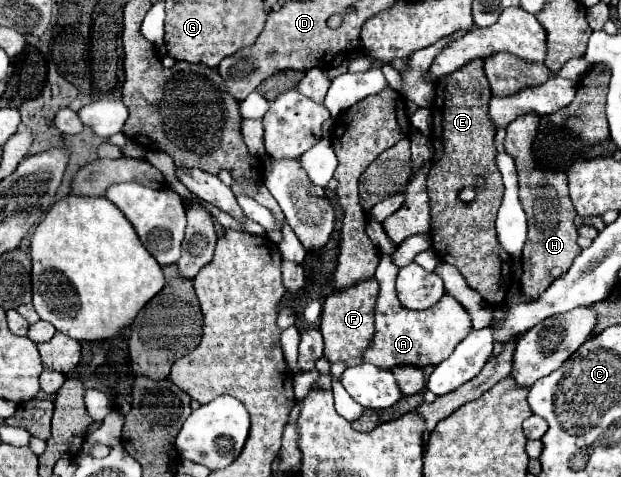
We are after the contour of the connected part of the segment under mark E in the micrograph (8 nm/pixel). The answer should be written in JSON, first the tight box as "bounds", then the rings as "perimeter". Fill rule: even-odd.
{"bounds":[428,59,512,305],"perimeter":[[[474,59],[470,63],[466,63],[462,69],[438,79],[434,83],[434,103],[430,107],[432,111],[432,145],[434,145],[434,159],[432,159],[432,169],[428,175],[428,197],[430,197],[430,207],[432,207],[432,247],[438,255],[440,261],[446,261],[450,265],[454,265],[462,277],[466,279],[466,283],[478,291],[482,295],[482,299],[490,305],[504,305],[506,301],[506,293],[512,285],[512,277],[510,277],[510,255],[500,247],[498,239],[496,239],[496,231],[494,231],[494,219],[498,213],[498,207],[502,203],[502,195],[504,195],[504,185],[502,185],[502,177],[500,171],[496,167],[496,147],[494,147],[494,125],[488,117],[488,99],[492,97],[490,93],[490,85],[488,79],[484,75],[482,69],[482,59]],[[482,175],[486,185],[484,189],[476,189],[474,179]],[[466,187],[474,187],[476,189],[476,199],[470,203],[464,203],[458,199],[460,191]]]}

